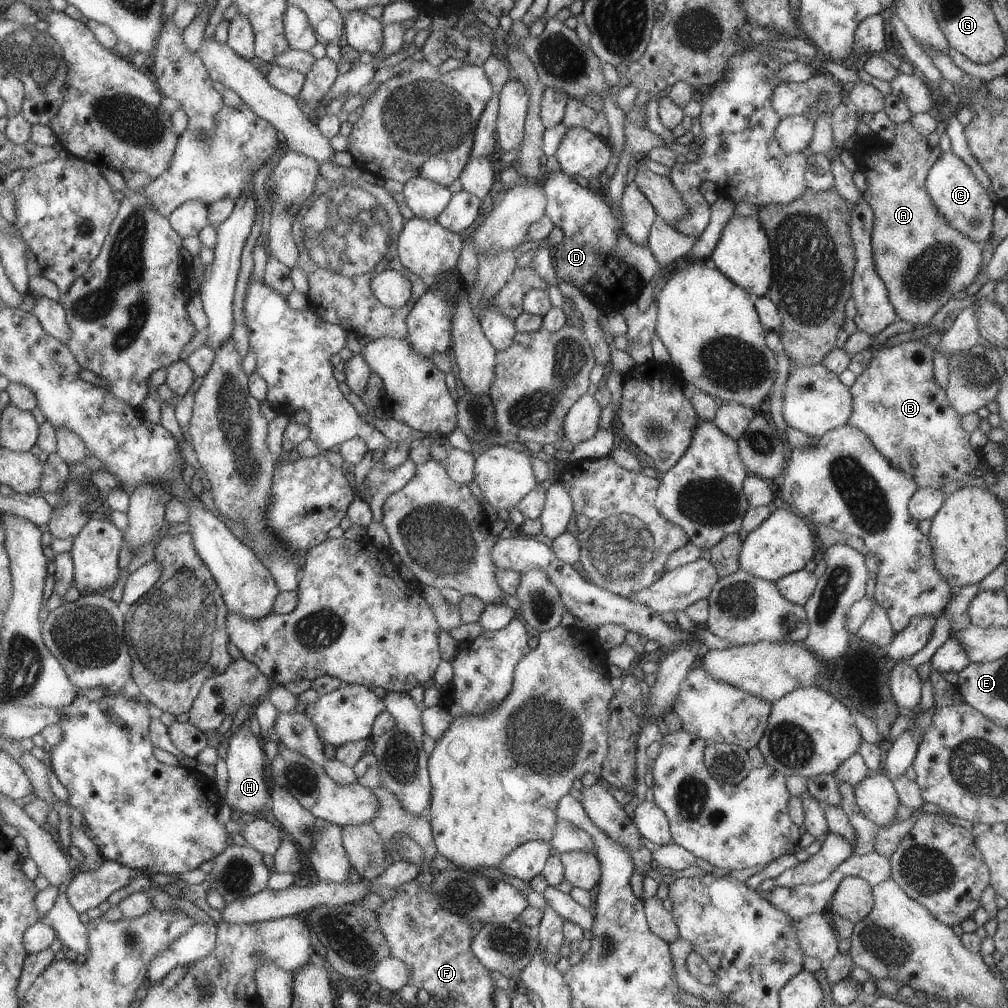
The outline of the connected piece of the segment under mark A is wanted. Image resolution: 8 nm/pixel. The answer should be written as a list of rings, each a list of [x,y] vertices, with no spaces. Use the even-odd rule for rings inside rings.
[[[906,121],[896,125],[895,138],[886,142],[874,133],[859,137],[859,146],[854,150],[858,158],[858,170],[868,177],[868,189],[863,194],[873,208],[873,257],[877,275],[884,281],[888,298],[895,308],[898,318],[924,328],[944,304],[956,292],[966,290],[981,270],[982,248],[950,223],[936,210],[925,187],[928,171],[941,152],[937,147],[930,148],[926,138],[914,130]]]

